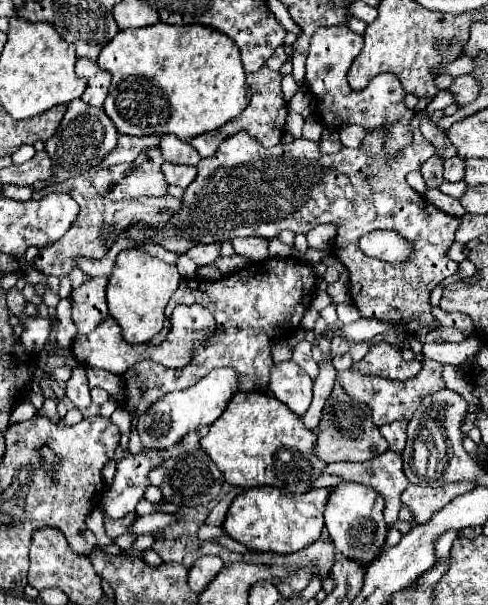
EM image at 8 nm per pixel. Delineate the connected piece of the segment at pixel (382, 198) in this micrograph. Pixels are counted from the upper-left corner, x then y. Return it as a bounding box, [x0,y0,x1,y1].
[151,89,461,333]

